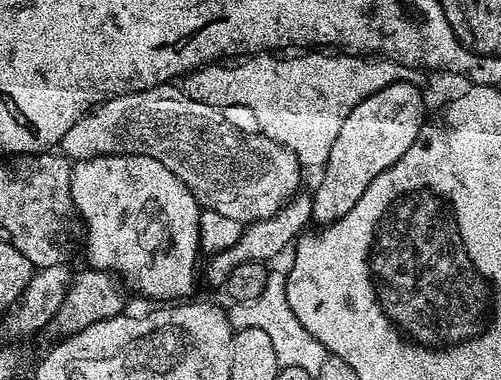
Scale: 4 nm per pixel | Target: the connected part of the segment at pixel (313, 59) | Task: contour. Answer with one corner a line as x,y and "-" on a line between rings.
263,52
258,56
248,57
251,58
248,62
239,62
236,66
204,64
182,79
181,89
193,100
201,100
210,106
244,106
245,109
252,110
255,113
255,122
259,125
256,127
266,138
273,138
282,146
288,146
304,167
319,168
326,162
329,148
333,148
333,140
337,140
337,132
341,132
341,124
345,124
345,116
353,112
357,103
394,82
412,82
414,86
422,87
425,81
422,69
402,66
386,56
356,56
351,52
331,53
335,54
299,54
296,58
275,58
279,56

